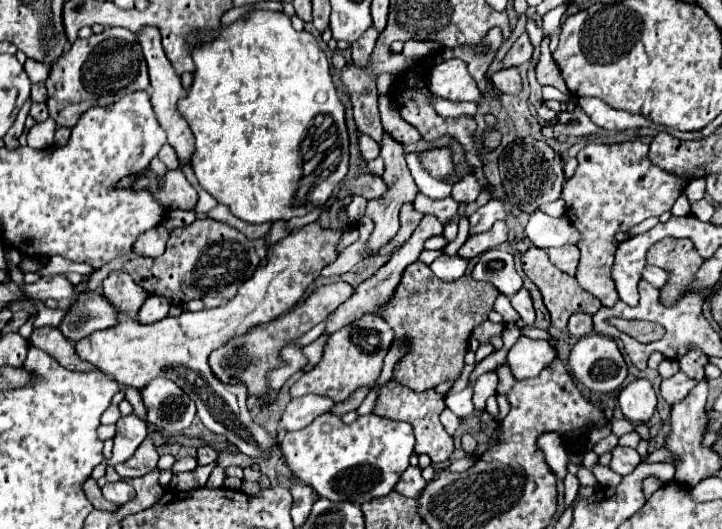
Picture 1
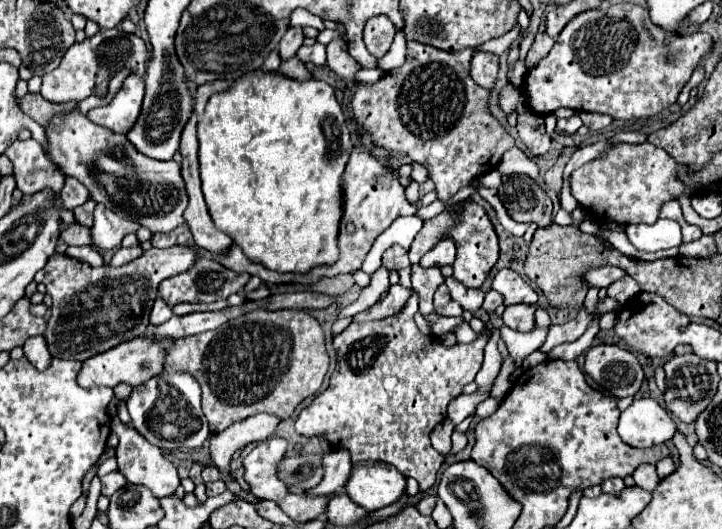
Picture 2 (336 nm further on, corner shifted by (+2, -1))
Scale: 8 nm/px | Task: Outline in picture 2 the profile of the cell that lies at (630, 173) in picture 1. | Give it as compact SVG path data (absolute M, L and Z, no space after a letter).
M650 142L620 144L620 146L610 148L600 160L588 162L588 164L580 166L578 170L574 170L570 174L570 190L572 190L572 196L578 200L578 204L584 206L600 222L614 220L620 224L640 224L640 222L654 224L658 220L658 212L664 202L674 200L680 194L690 196L690 190L676 176L680 168L682 168L682 164L674 162L662 148L656 148Z

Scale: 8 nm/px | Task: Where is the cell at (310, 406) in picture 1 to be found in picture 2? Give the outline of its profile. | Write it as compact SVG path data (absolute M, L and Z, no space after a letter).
M268 438L244 458L244 480L258 500L280 502L290 492L290 486L278 478L278 464L284 454L286 440Z

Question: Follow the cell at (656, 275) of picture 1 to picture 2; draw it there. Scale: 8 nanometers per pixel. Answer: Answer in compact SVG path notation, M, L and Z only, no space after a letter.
M592 266L588 268L588 272L582 274L584 282L588 288L608 288L612 282L624 278L626 272L622 268L616 266Z

